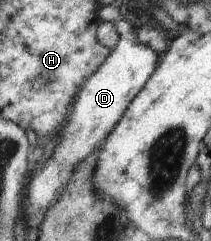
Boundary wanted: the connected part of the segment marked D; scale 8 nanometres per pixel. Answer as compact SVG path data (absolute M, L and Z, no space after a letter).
M116 20L112 22L118 33L120 34L120 41L118 47L112 50L106 62L100 66L100 69L90 77L89 81L80 90L78 102L75 103L74 113L71 115L66 128L62 131L62 141L56 147L52 155L46 160L39 160L36 163L35 170L31 180L27 183L26 199L24 199L24 217L28 221L28 225L34 221L34 217L40 212L45 212L56 205L56 202L61 198L65 187L71 182L77 167L96 149L106 141L106 138L115 130L118 122L123 118L128 106L131 105L133 99L144 89L148 80L155 74L158 64L158 52L152 51L146 44L138 43L138 35L136 34L137 28L132 27L128 21Z

